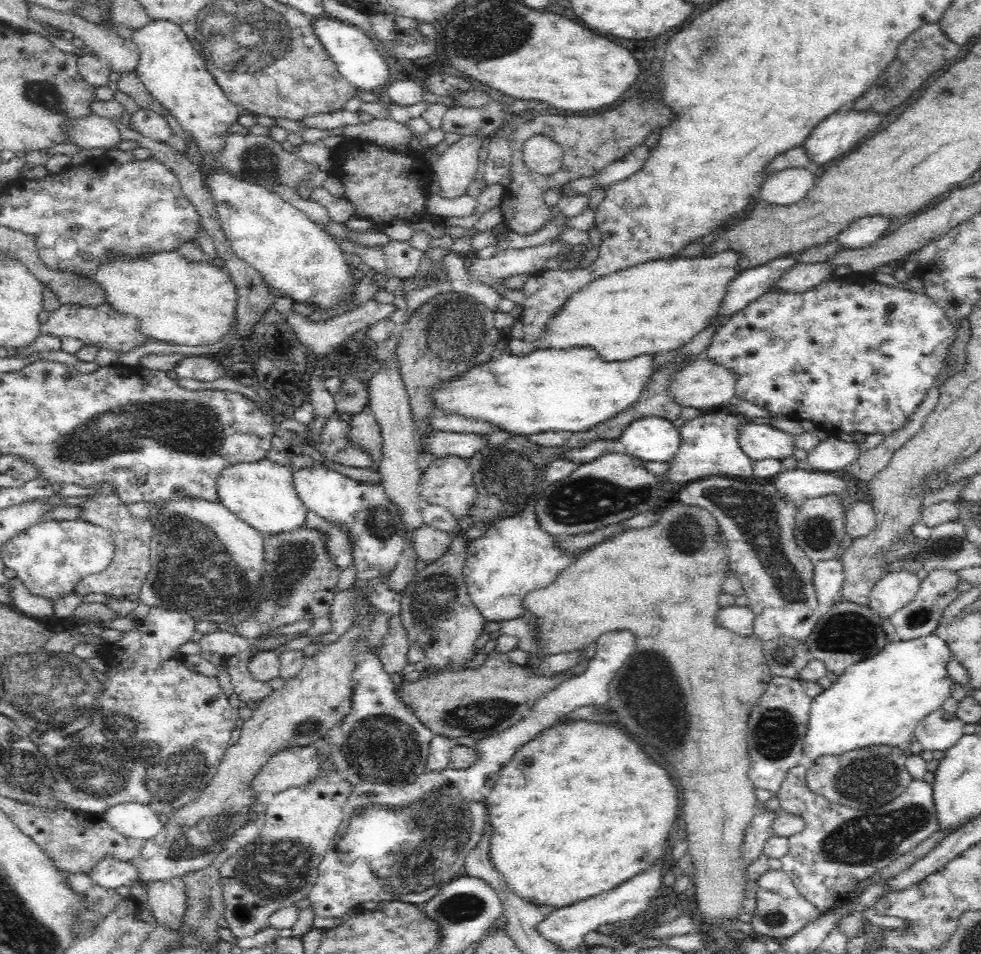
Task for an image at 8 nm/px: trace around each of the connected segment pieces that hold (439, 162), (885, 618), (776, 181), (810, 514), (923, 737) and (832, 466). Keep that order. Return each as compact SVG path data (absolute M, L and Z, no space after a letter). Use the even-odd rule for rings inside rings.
M464 135L431 161L431 180L438 182L442 197L454 198L465 194L478 168L478 153L485 140L480 136Z
M895 573L881 577L873 586L868 605L879 618L879 622L890 622L890 618L910 604L918 590L921 581L916 573Z
M806 168L776 171L759 184L758 198L776 206L791 205L802 200L816 180L814 174Z
M836 495L808 498L797 506L797 513L792 515L793 541L796 546L811 560L812 565L832 560L840 550L840 542L845 534L846 509L840 505Z
M942 708L936 709L918 722L914 738L926 750L946 752L962 738L964 725L957 715L946 716Z
M826 438L806 451L806 462L814 472L836 473L852 464L862 450L856 443L843 442L838 438Z

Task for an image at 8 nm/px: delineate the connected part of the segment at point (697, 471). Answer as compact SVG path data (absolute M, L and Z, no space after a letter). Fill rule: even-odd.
M703 412L697 418L686 422L678 428L680 432L680 448L668 461L668 470L660 478L660 486L664 492L682 491L690 483L706 479L709 477L749 477L752 475L752 461L740 451L736 436L738 428L746 424L748 419L741 414L733 416L732 414L716 412Z

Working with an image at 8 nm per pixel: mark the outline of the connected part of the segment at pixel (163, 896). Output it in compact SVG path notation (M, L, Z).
M171 879L168 881L152 881L145 884L144 894L146 894L146 905L152 909L152 915L158 924L167 926L167 928L178 928L180 920L186 910L186 894L184 887L177 881Z

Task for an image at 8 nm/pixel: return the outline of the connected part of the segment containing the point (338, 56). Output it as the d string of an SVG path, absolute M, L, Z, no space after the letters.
M322 16L315 18L313 22L314 35L328 58L335 64L342 78L346 79L359 91L384 89L389 77L390 63L383 59L383 51L379 44L370 36L366 35L358 27L351 26L333 19Z

